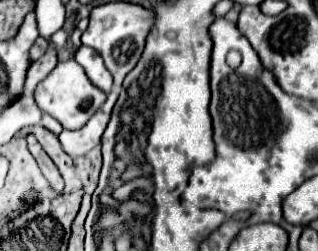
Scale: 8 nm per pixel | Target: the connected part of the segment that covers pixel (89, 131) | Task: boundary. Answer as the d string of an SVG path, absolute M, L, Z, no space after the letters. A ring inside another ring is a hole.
M111 91L107 95L107 101L95 111L95 115L87 121L87 125L83 125L81 129L77 131L63 131L59 135L59 141L63 145L63 149L71 155L71 157L79 157L79 155L85 155L89 153L93 147L99 145L101 141L101 135L109 123L109 117L111 117L111 109L117 101L119 93L117 91Z

